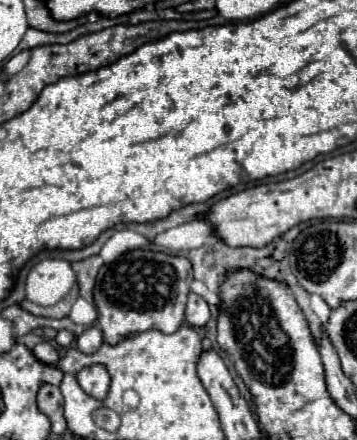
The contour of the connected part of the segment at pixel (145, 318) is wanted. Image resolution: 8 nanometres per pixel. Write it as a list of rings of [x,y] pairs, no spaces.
[[[135,249],[109,265],[103,265],[97,275],[93,299],[97,307],[97,323],[103,331],[103,341],[117,345],[131,333],[143,333],[157,329],[163,333],[175,333],[183,323],[189,283],[193,281],[193,269],[187,257],[167,255],[159,251]]]

